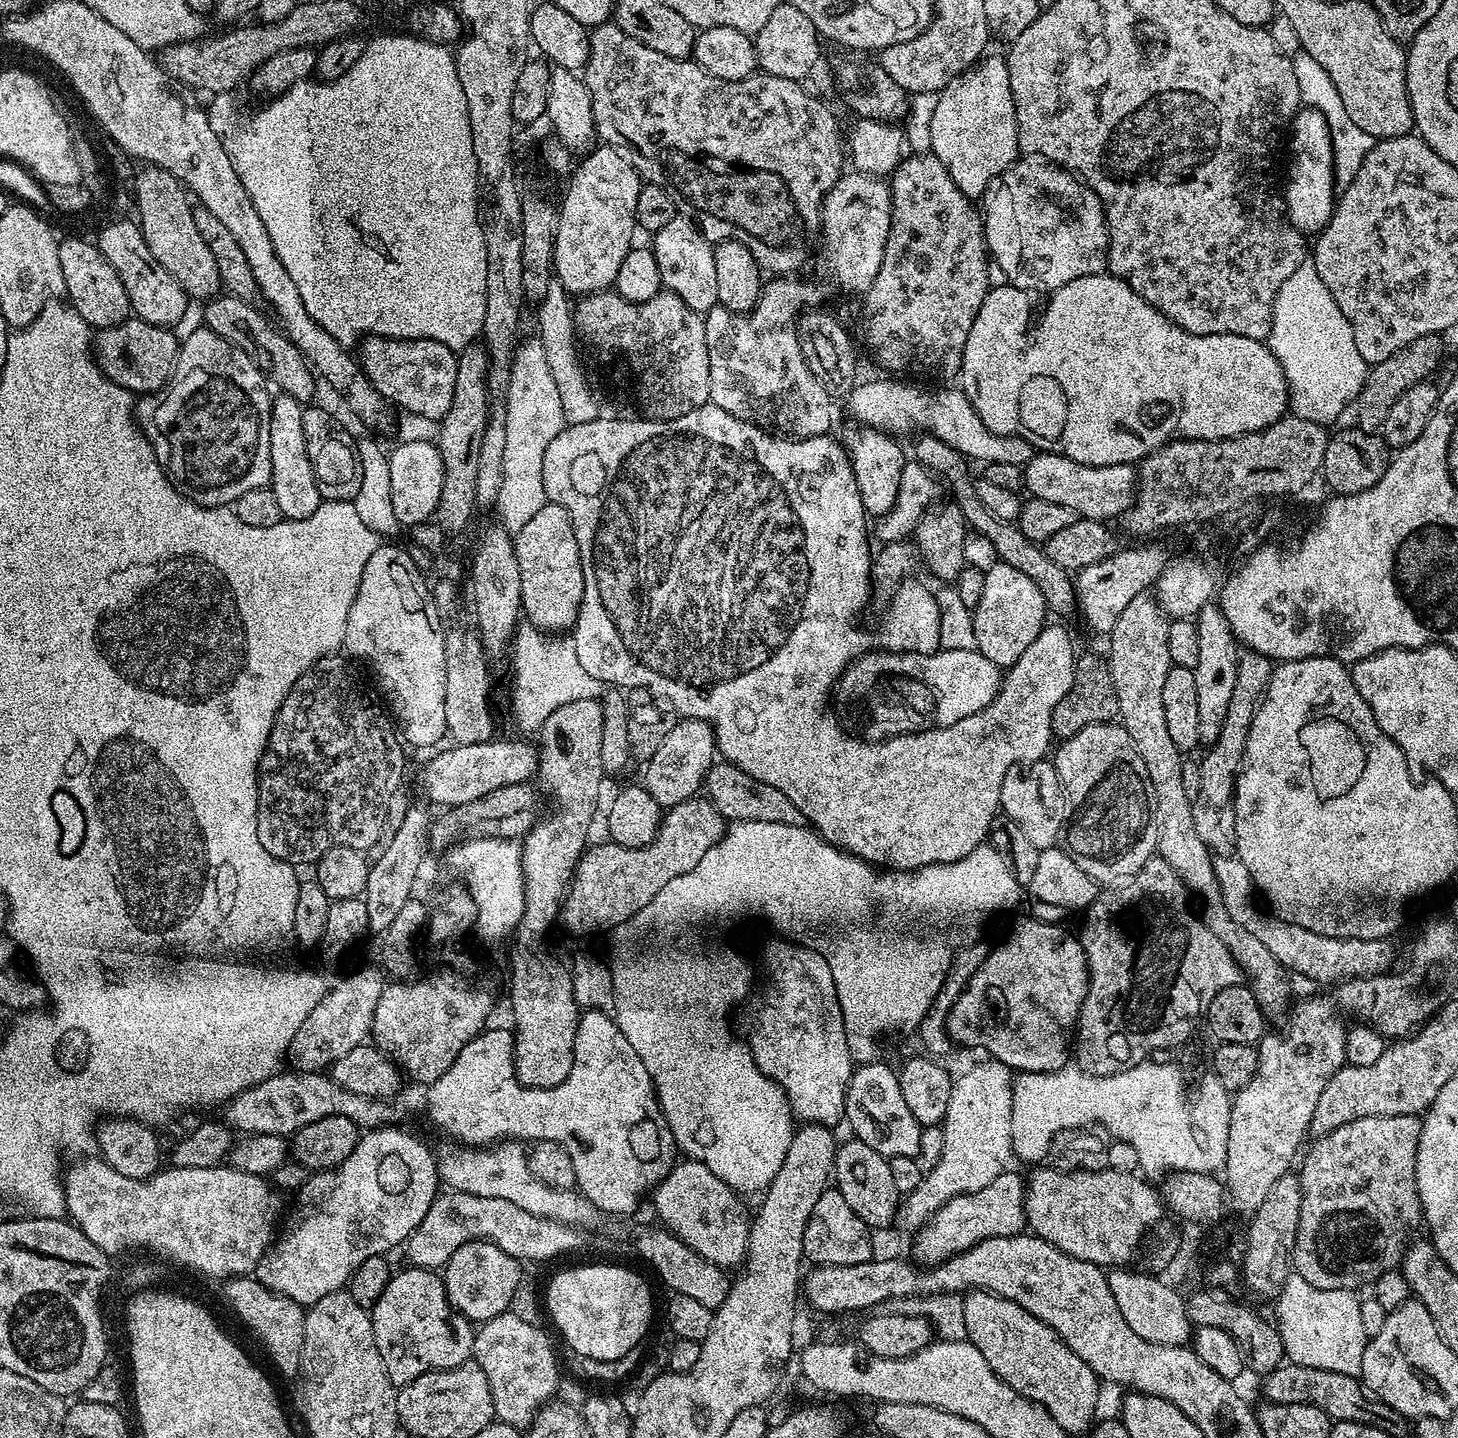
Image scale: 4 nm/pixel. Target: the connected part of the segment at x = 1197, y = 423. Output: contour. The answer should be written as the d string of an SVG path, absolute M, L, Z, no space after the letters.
M1101 274L1098 276L1083 276L1077 280L1066 282L1066 286L1057 288L1051 293L1048 305L1044 308L1044 313L1040 316L1040 321L1033 326L1028 332L1028 296L1029 293L1023 288L1017 288L1007 282L1001 283L1001 288L996 286L989 287L988 297L982 302L982 306L978 310L978 318L974 318L974 326L970 326L970 338L966 338L966 350L964 351L964 367L962 369L963 379L968 379L966 385L968 391L968 401L974 406L974 410L982 418L982 422L990 431L996 432L999 436L1020 436L1024 440L1032 443L1033 449L1043 450L1045 452L1059 452L1068 456L1071 460L1077 460L1083 464L1093 464L1094 466L1106 466L1107 464L1130 464L1135 465L1137 462L1149 456L1151 452L1167 444L1170 440L1221 440L1222 438L1230 438L1231 436L1240 436L1243 432L1257 432L1260 428L1266 428L1269 424L1273 424L1275 420L1279 420L1285 415L1290 408L1290 393L1288 391L1288 380L1284 376L1282 366L1276 361L1276 356L1272 353L1272 349L1268 347L1263 340L1255 340L1254 338L1246 338L1245 336L1235 336L1234 334L1210 334L1209 336L1199 336L1193 332L1188 332L1182 326L1178 326L1170 318L1166 318L1166 314L1162 314L1154 306L1150 306L1150 302L1146 302L1141 296L1134 291L1125 280L1118 279L1117 276L1111 274Z

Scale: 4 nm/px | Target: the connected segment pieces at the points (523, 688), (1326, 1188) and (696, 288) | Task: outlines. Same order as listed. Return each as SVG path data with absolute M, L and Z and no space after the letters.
M524 622L517 627L512 647L512 712L516 720L524 728L539 729L543 721L550 717L552 711L576 699L590 699L599 697L602 692L601 681L595 680L586 670L582 670L582 662L578 662L576 645L568 638L553 638L545 634L533 624Z
M1367 1116L1366 1118L1358 1118L1351 1120L1349 1124L1338 1126L1332 1132L1321 1135L1320 1141L1309 1150L1305 1151L1304 1165L1298 1169L1300 1177L1300 1189L1304 1192L1302 1198L1302 1210L1300 1211L1300 1220L1294 1226L1296 1232L1296 1249L1291 1249L1290 1260L1296 1263L1294 1268L1295 1275L1306 1278L1306 1282L1310 1282L1314 1286L1318 1286L1322 1290L1357 1290L1363 1284L1368 1286L1375 1285L1378 1278L1382 1278L1382 1274L1399 1269L1401 1260L1404 1259L1404 1249L1406 1247L1406 1239L1400 1233L1400 1220L1396 1216L1391 1216L1388 1213L1388 1204L1384 1201L1384 1196L1380 1192L1405 1192L1404 1204L1410 1211L1416 1215L1416 1218L1423 1215L1421 1200L1416 1195L1416 1155L1418 1154L1418 1144L1421 1138L1421 1128L1423 1121L1420 1116Z
M677 214L650 241L654 258L658 262L661 285L672 292L695 312L706 314L718 304L718 277L714 271L714 247L712 241L700 233L696 223L683 214Z

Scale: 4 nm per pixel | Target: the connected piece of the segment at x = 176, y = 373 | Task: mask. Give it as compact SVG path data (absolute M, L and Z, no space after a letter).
M197 327L197 332L192 332L188 337L183 337L179 345L176 362L172 365L172 372L168 375L168 381L165 382L157 392L149 392L141 395L134 404L134 419L148 444L154 450L158 462L166 466L168 479L187 500L193 500L195 504L203 504L206 508L218 508L221 506L230 506L246 490L255 488L266 488L272 482L272 467L270 466L270 418L272 417L273 397L268 396L269 385L266 383L265 373L259 364L243 347L232 348L232 340L226 336L214 334L208 328Z

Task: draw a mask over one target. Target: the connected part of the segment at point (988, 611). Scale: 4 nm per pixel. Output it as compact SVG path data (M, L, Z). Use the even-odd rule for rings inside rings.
M997 562L984 577L986 586L982 586L982 598L972 612L975 650L1007 670L1026 654L1026 646L1046 627L1046 605L1038 586L1030 582L1025 572L1014 570L1014 566Z

